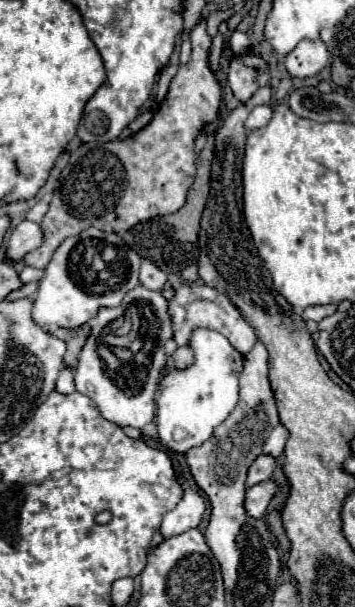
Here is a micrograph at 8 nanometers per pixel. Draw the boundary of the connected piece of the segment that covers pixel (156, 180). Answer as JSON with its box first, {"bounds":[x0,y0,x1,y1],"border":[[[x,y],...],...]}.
{"bounds":[23,18,221,270],"border":[[[205,18],[189,32],[189,40],[193,46],[191,60],[179,66],[165,100],[145,128],[125,140],[81,144],[71,154],[69,164],[61,172],[61,186],[53,192],[53,200],[41,222],[43,244],[23,258],[27,266],[43,270],[65,238],[75,236],[89,226],[105,232],[121,232],[143,220],[173,214],[185,204],[197,170],[193,156],[195,138],[205,124],[219,116],[221,106],[221,86],[209,68],[211,36]]]}

